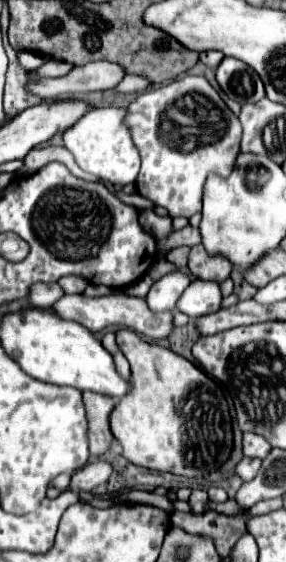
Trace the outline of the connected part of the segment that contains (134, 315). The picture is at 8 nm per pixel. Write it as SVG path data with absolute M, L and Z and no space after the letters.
M64 295L60 301L54 303L54 311L68 321L76 321L90 329L92 333L102 331L108 325L128 327L148 339L166 339L174 329L174 315L172 311L154 313L148 309L148 303L140 297L128 297L128 295L110 295L110 297L86 297L86 295Z

